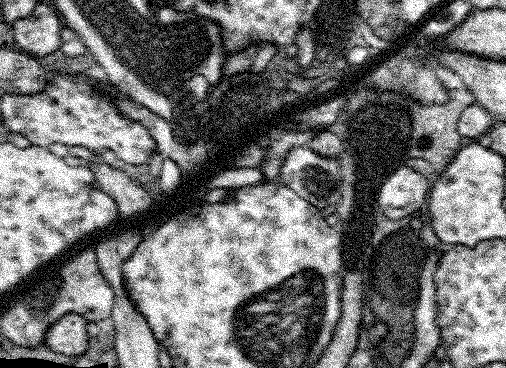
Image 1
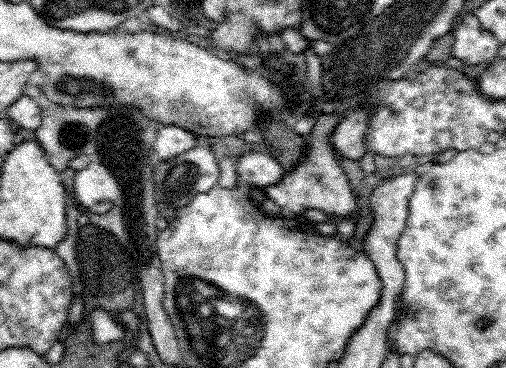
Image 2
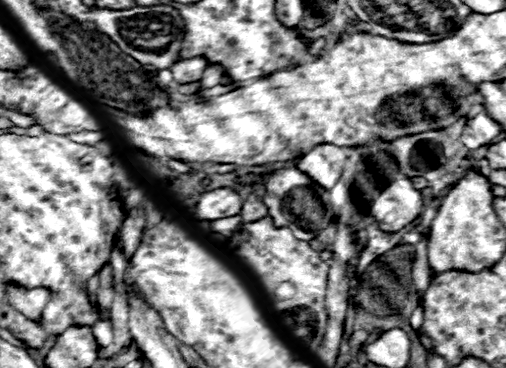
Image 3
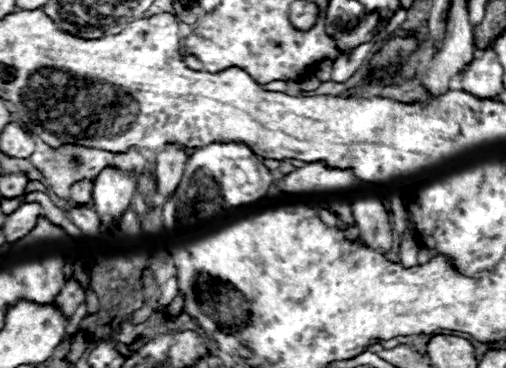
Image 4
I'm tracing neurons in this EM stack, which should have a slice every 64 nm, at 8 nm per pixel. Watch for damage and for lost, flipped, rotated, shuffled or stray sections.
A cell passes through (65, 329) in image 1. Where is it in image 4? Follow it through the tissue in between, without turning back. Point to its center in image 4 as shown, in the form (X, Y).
(457, 358)

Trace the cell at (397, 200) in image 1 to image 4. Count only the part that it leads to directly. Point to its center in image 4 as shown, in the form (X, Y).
(111, 193)

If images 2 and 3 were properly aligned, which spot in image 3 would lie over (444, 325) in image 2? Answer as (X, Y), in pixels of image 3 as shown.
(72, 303)

